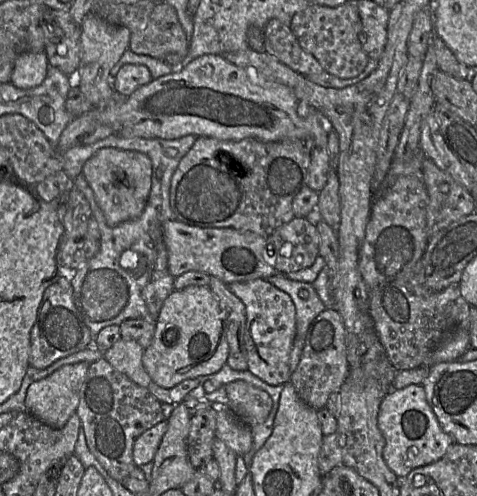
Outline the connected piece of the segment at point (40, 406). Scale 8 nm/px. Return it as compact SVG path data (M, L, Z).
M89 363L67 364L49 376L33 382L25 396L25 411L54 429L63 428L79 404L80 388L87 376Z

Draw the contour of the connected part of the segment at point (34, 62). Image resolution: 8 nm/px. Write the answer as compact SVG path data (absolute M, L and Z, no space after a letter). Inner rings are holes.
M45 51L23 53L15 61L10 83L18 89L30 89L40 85L49 63Z

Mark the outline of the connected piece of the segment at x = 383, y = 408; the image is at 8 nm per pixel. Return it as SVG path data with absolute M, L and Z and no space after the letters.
M408 385L389 391L379 406L377 425L385 440L383 459L398 478L405 478L413 469L436 462L454 442L442 430L422 385Z

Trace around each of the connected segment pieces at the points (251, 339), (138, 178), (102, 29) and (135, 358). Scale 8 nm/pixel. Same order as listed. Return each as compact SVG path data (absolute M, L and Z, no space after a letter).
M265 279L233 282L228 284L228 288L243 302L246 309L244 342L247 352L248 370L271 386L285 384L290 377L289 357L296 327L296 310L290 296L274 287Z
M103 147L84 163L82 174L109 226L135 219L143 213L151 190L152 161L147 154Z
M93 11L85 16L80 29L81 58L74 85L78 85L93 104L93 108L98 109L99 121L111 127L114 134L121 137L176 139L192 134L219 140L238 141L254 138L262 142L276 142L299 139L304 142L314 127L322 127L328 133L333 129L329 119L322 112L305 102L300 102L289 87L275 82L262 82L248 76L246 68L239 67L217 54L199 56L180 68L174 68L172 73L139 87L131 95L121 96L113 88L110 71L129 48L130 30L105 21Z
M121 338L103 353L103 358L130 380L147 388L152 380L142 363L143 353L144 348L136 341Z

